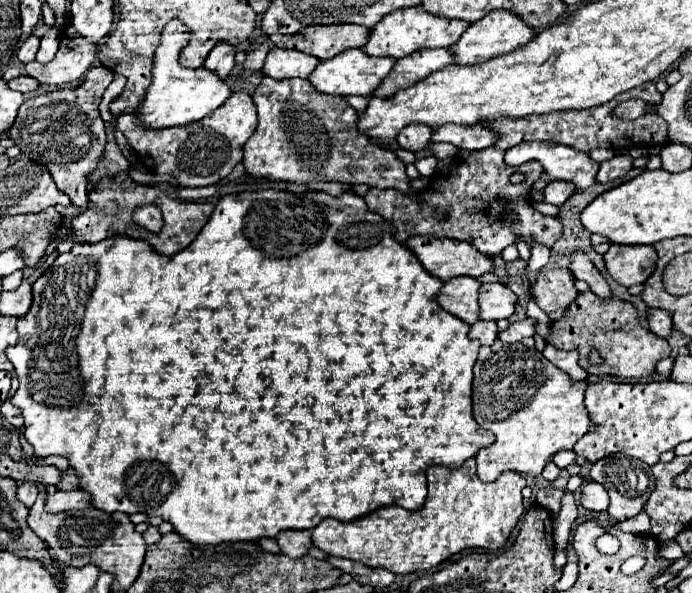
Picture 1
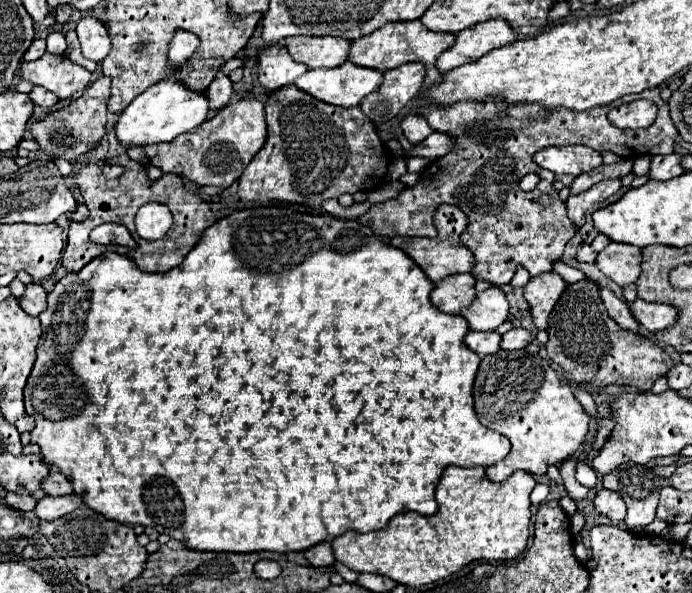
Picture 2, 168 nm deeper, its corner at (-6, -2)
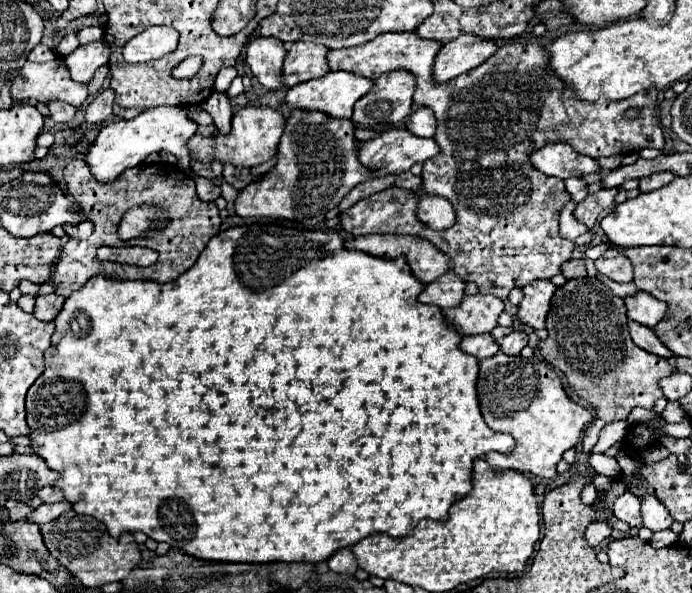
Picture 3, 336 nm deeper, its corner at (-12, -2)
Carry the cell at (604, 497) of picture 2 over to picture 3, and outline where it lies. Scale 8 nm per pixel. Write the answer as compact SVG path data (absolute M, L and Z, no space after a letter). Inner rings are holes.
M626 491L624 495L620 495L616 501L614 501L614 507L612 507L614 515L620 519L620 521L626 521L628 525L642 525L642 517L640 517L640 501L634 493Z

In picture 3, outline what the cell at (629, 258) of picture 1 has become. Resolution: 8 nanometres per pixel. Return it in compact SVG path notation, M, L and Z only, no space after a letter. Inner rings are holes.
M610 247L600 259L596 259L596 269L618 283L630 283L634 279L634 267L620 247Z

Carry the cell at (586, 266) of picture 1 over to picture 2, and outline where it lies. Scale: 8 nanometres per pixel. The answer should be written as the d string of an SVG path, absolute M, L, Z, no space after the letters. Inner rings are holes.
M600 287L600 297L602 297L604 305L606 305L608 315L610 315L622 329L632 331L632 333L638 333L638 335L642 333L640 327L638 327L638 323L636 323L636 319L634 319L632 313L630 313L628 305L626 305L622 299L618 299L610 289L604 289L604 287Z

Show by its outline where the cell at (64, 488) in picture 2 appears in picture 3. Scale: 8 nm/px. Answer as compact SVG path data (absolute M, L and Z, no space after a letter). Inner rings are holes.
M44 487L40 489L38 497L44 501L44 503L58 503L64 499L64 493L58 489L58 487Z

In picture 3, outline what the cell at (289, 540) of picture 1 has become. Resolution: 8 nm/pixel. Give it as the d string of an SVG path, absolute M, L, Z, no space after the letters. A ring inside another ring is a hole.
M348 547L336 551L332 557L328 557L326 565L330 571L336 571L336 573L354 573L358 569L356 559Z

